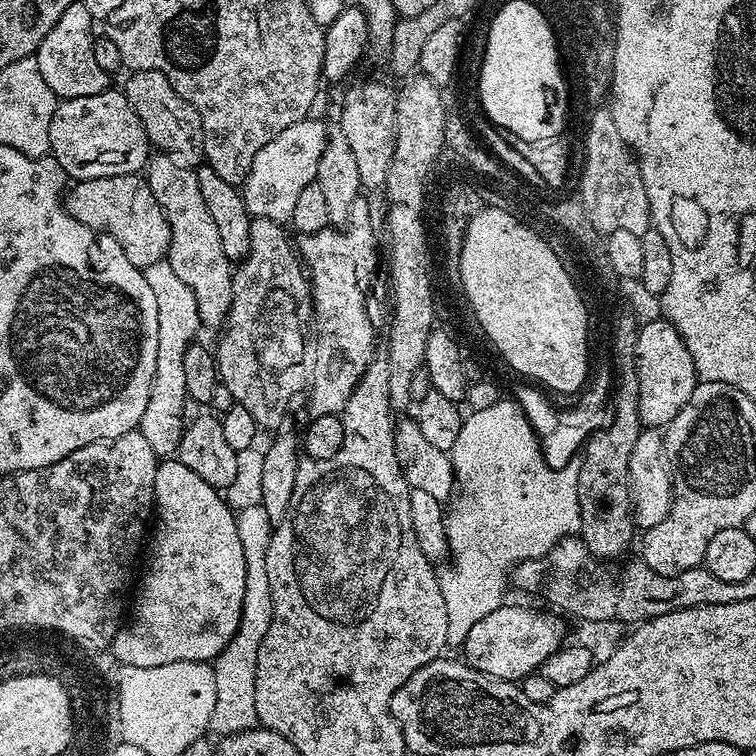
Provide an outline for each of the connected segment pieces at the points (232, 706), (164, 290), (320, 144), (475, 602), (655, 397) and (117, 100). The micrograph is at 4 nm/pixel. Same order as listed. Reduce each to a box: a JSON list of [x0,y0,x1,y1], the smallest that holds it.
[[209,504,274,738],[143,259,202,399],[242,118,329,224],[440,398,580,645],[636,318,698,429],[48,90,150,182]]

